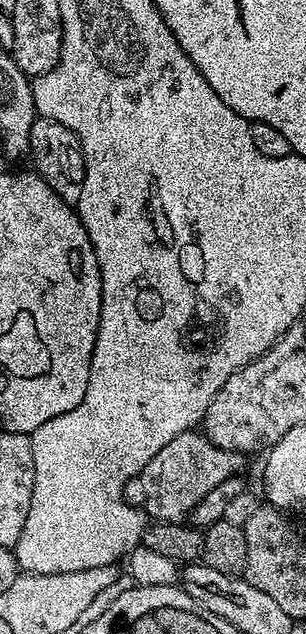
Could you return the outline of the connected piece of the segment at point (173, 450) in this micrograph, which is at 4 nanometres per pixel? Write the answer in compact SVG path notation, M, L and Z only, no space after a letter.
M202 431L179 432L177 438L156 448L153 455L147 458L147 463L132 475L125 489L125 496L130 503L141 506L152 521L183 522L190 517L197 502L201 502L201 498L209 494L209 490L221 486L225 478L240 471L243 460L244 457L238 452L213 446L213 442L209 442Z

